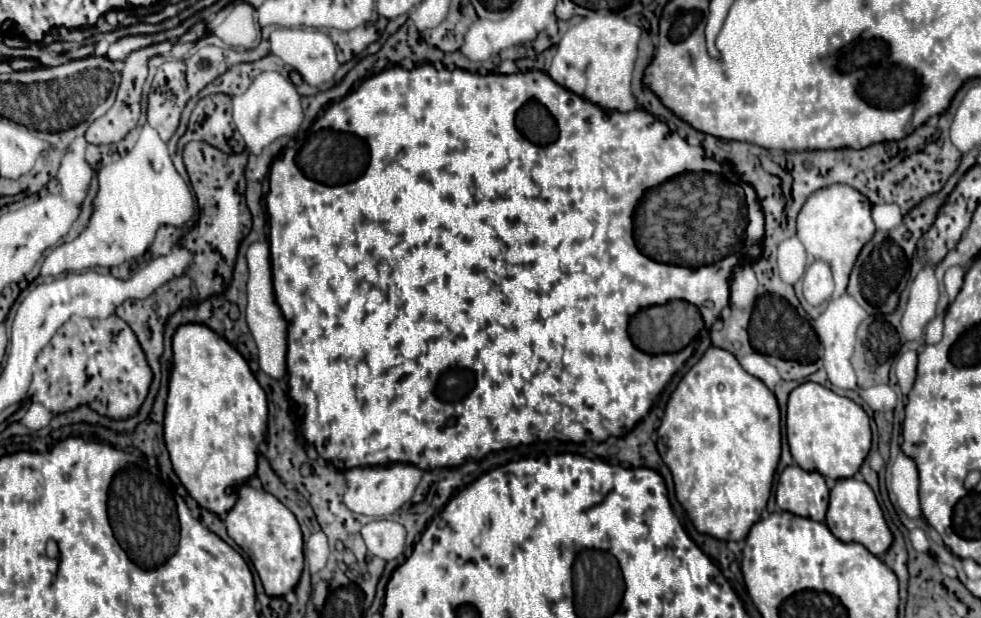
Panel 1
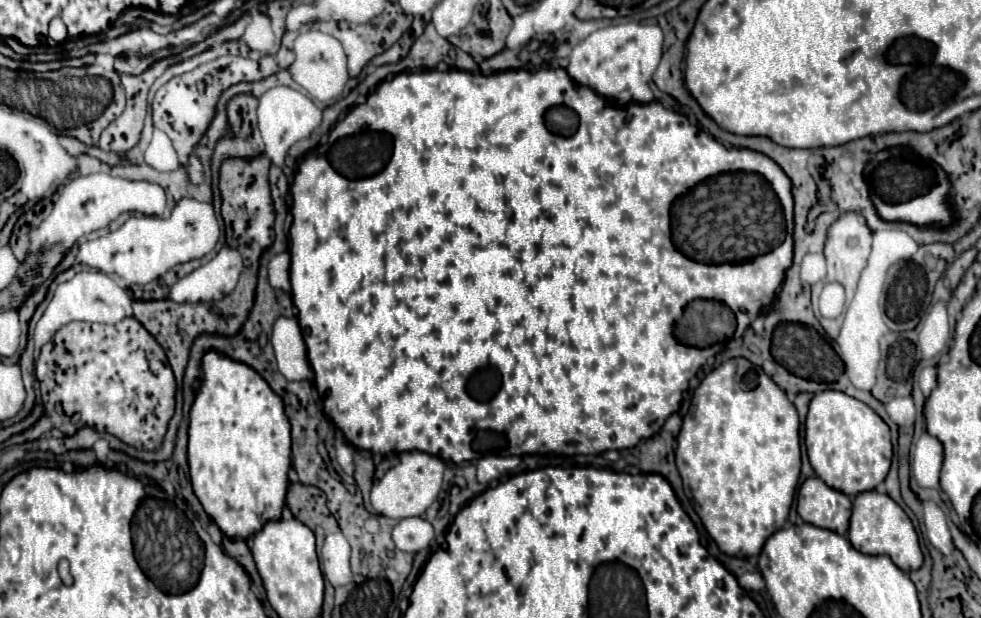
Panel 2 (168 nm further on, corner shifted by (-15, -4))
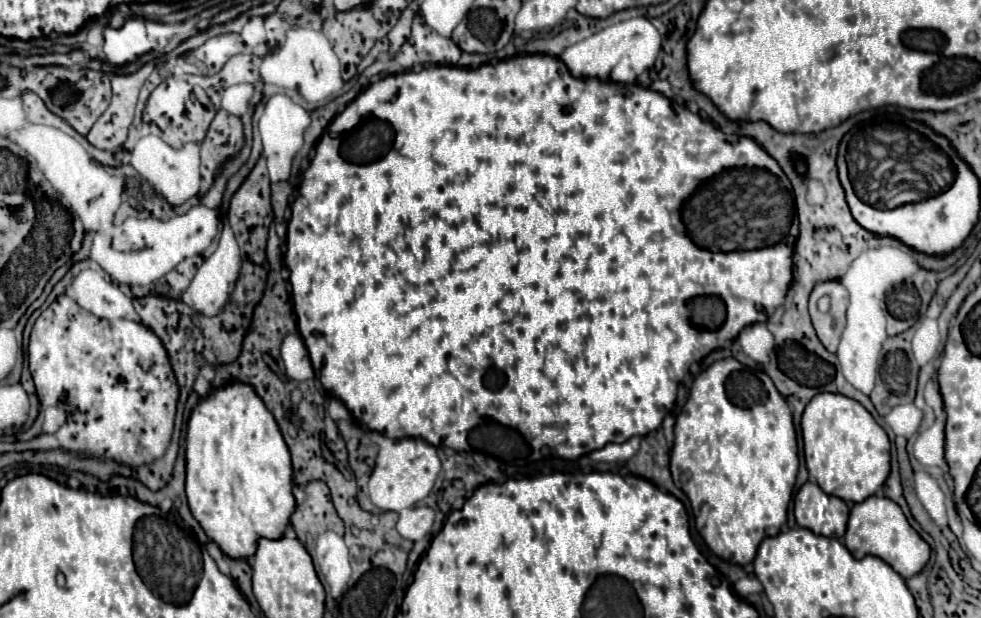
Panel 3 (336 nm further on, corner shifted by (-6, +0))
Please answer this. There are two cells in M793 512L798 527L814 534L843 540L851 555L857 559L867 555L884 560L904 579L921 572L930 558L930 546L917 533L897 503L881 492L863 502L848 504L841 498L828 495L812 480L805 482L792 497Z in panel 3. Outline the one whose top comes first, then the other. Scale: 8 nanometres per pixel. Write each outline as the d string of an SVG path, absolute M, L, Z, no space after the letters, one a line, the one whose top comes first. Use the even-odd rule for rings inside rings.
M812 480L799 488L792 502L798 527L817 535L844 539L851 504L826 494Z
M881 492L865 498L863 502L851 504L843 543L853 557L877 556L904 579L921 572L932 552L929 544L909 525L901 507Z

